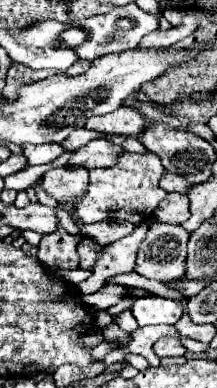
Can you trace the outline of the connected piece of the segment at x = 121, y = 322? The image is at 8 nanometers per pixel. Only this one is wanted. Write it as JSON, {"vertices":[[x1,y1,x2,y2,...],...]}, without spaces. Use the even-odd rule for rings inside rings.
{"vertices":[[128,309,128,311,122,311,122,313,116,317,116,323,118,323,118,327,124,329,126,333,134,333,134,331,138,329,138,323,136,323,136,319,132,317,132,311,130,311,130,309]]}

